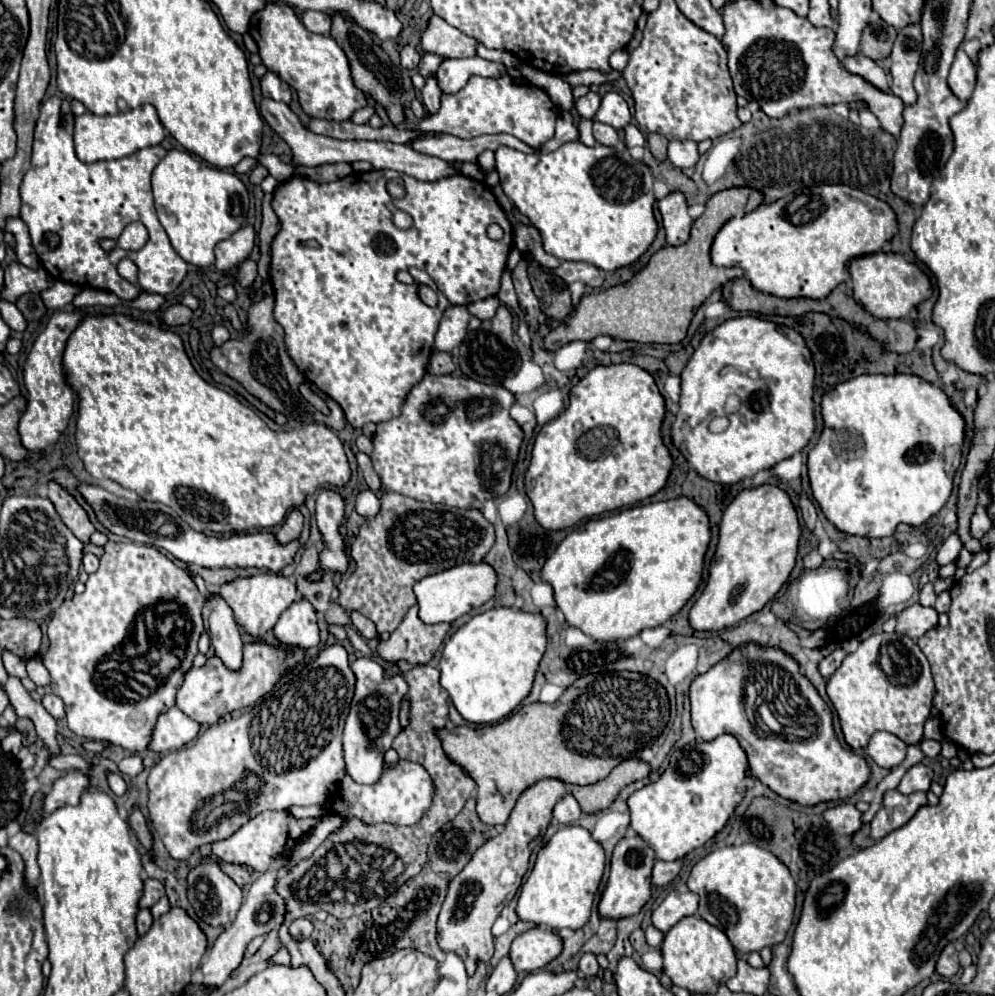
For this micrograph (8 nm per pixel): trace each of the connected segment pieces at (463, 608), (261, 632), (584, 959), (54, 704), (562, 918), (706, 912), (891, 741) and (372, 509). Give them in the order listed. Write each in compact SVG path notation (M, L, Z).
M462 563L452 569L428 575L414 585L414 595L418 601L418 617L424 623L452 623L454 619L470 613L484 605L496 589L496 573L486 563Z
M197 565L188 566L190 577L200 593L204 595L204 599L208 601L208 597L220 595L226 605L234 611L234 619L238 625L242 625L242 629L252 637L252 639L262 639L278 621L280 613L286 611L294 599L296 599L296 585L292 581L288 581L284 575L276 575L276 573L264 573L264 575L254 575L254 577L244 577L244 579L236 579L232 583L226 583L222 587L208 587L201 576L198 574L200 567Z
M584 953L580 957L580 965L578 965L580 973L586 975L586 977L594 977L598 973L598 963L596 963L596 957L592 953Z
M44 695L42 705L46 707L46 711L54 717L54 719L62 719L64 717L64 703L60 697L56 695Z
M566 825L560 827L550 841L538 851L534 867L520 887L516 915L520 921L546 925L556 929L580 929L590 919L594 895L604 873L604 849L592 839L590 831Z
M754 843L714 849L692 867L688 889L700 895L700 917L722 929L740 953L778 945L792 925L796 883L778 857Z
M878 731L872 735L868 747L864 749L880 767L886 767L886 769L892 769L892 767L898 767L904 757L906 757L906 743L902 739L898 739L896 735L892 733L884 733L884 731Z
M370 489L358 493L358 497L356 497L356 513L358 515L362 515L362 517L374 517L378 511L380 511L378 497Z

